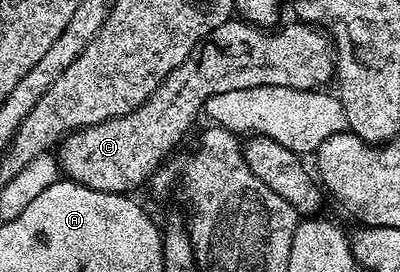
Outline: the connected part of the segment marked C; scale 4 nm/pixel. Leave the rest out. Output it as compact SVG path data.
M243 20L223 22L160 81L160 87L137 110L65 134L54 150L61 175L91 190L131 195L161 169L163 158L183 140L196 113L205 109L211 97L259 86L327 87L334 78L334 46L328 35L299 20L283 26L267 30Z

